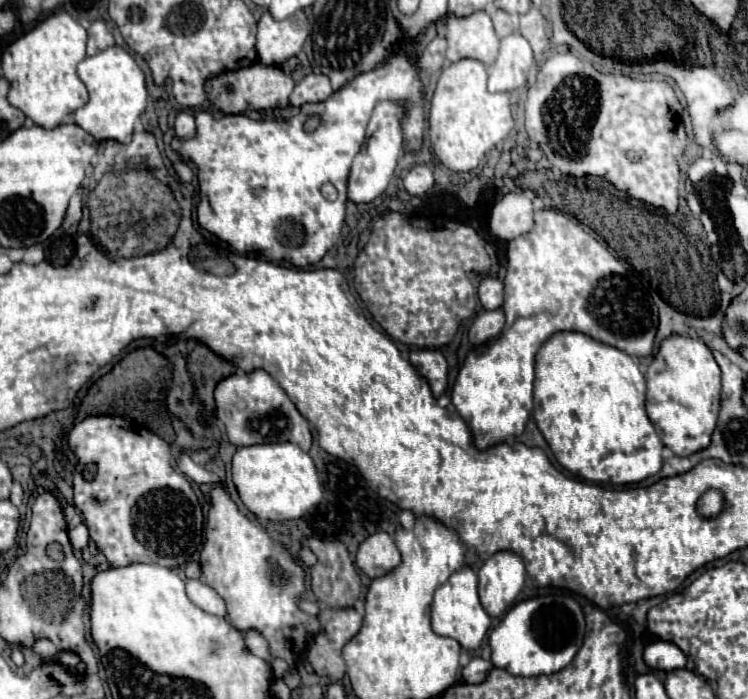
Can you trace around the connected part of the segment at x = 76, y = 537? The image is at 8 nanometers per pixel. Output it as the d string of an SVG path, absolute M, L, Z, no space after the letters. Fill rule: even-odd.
M78 525L78 527L72 527L68 531L68 537L70 537L70 543L74 547L74 551L80 551L88 545L88 529L86 525Z

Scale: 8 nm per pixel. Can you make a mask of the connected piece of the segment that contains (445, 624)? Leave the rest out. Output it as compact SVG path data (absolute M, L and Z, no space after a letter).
M462 567L456 571L444 585L440 585L434 593L432 603L432 629L442 637L454 637L462 649L474 651L482 645L488 629L490 629L490 615L482 609L478 601L478 577L470 567Z

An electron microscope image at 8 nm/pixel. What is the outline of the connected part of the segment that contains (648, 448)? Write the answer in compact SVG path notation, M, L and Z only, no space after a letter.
M554 333L536 355L532 416L558 463L592 483L630 485L662 469L662 441L644 411L646 379L636 361L588 335Z

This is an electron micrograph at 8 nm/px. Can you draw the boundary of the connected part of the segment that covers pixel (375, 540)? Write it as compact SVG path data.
M378 531L368 539L364 539L356 555L356 565L370 579L390 573L400 563L402 563L402 555L398 553L394 538L384 531Z

